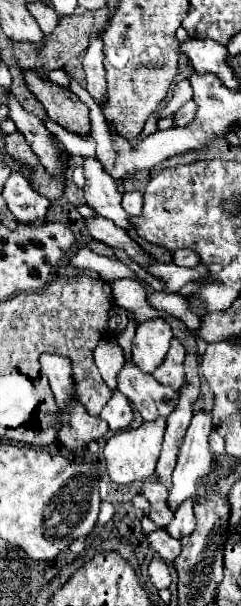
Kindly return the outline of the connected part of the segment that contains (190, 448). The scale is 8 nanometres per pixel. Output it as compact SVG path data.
M203 411L195 413L187 429L185 441L179 451L179 459L173 471L173 487L167 497L167 505L175 511L185 499L191 499L205 477L211 473L213 451L209 447L209 433L213 431L211 417Z

